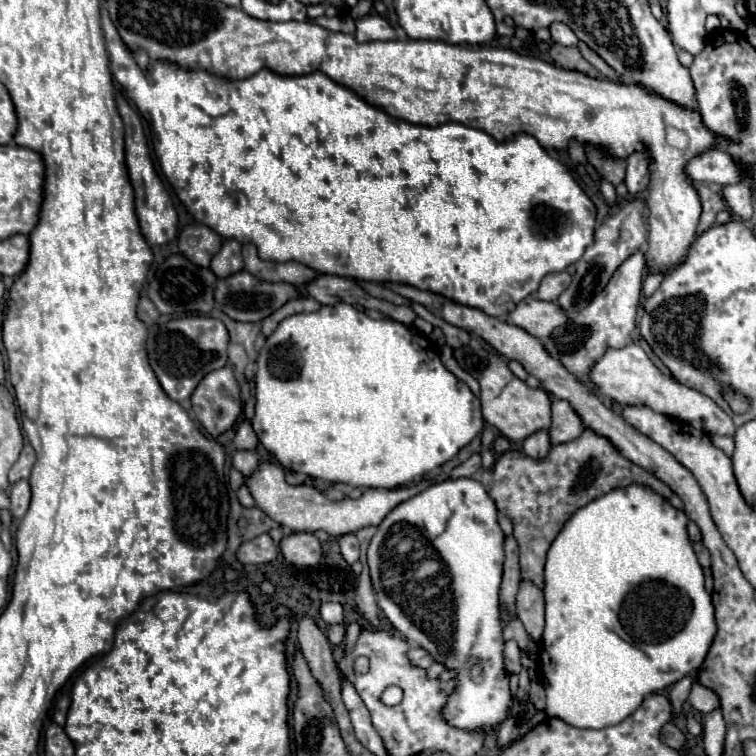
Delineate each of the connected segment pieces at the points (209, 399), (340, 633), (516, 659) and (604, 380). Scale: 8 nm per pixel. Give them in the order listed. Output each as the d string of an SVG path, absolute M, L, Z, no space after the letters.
M230 367L216 369L208 373L204 381L200 381L192 393L192 411L212 437L224 433L234 425L242 411L242 405L240 387Z
M334 623L334 625L328 625L328 639L332 645L342 645L344 643L344 625L342 623Z
M508 641L504 645L504 665L508 673L520 673L522 671L522 663L520 663L520 649L514 641Z
M630 343L624 349L608 349L604 357L592 367L590 379L598 385L600 393L614 399L620 405L646 405L656 413L676 417L678 421L710 433L710 435L728 435L732 437L736 431L736 425L732 419L710 399L704 397L704 393L682 385L674 377L664 375L642 351L640 345Z

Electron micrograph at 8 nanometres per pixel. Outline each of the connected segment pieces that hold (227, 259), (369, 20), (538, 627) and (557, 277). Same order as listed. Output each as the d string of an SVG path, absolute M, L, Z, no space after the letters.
M234 239L224 241L224 247L220 253L212 259L210 269L216 277L230 277L232 273L242 271L242 255L240 255L240 243Z
M372 13L356 21L356 41L376 41L376 39L394 39L394 29L388 25L386 19Z
M520 581L516 597L518 619L524 623L532 641L540 641L544 633L544 593L530 581Z
M558 271L558 273L548 273L538 287L538 297L544 301L556 301L560 293L570 285L570 273L568 271Z

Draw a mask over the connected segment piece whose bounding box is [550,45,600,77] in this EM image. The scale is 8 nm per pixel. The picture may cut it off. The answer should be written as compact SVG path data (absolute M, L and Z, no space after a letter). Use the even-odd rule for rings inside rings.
M552 45L550 47L550 55L556 61L556 65L564 67L564 69L576 69L582 71L590 77L600 77L600 71L596 71L578 51L578 47L562 47L562 45Z

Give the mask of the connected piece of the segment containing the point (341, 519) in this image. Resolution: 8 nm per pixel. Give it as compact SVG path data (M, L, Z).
M262 463L260 469L246 479L246 485L250 487L250 493L256 501L256 507L260 507L266 515L270 515L276 523L292 529L292 531L326 531L328 535L346 535L356 533L362 527L368 525L380 525L380 521L402 501L410 499L412 495L420 493L424 487L428 487L428 481L420 481L410 487L398 487L398 489L366 489L360 499L342 499L342 501L330 501L322 491L318 491L312 485L288 485L284 479L284 469L276 463Z

